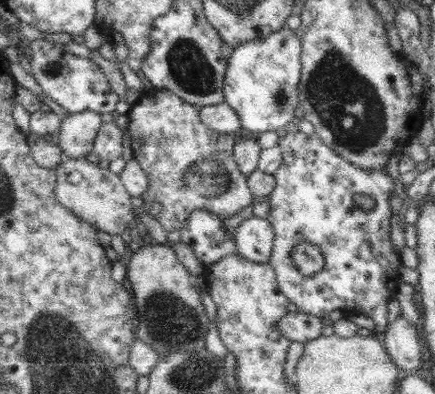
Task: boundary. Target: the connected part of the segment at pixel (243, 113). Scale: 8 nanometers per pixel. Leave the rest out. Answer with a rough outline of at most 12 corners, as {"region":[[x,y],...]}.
{"region":[[286,25],[233,48],[225,102],[250,132],[297,108],[301,39]]}

